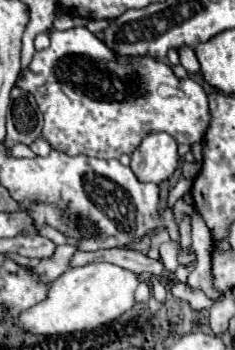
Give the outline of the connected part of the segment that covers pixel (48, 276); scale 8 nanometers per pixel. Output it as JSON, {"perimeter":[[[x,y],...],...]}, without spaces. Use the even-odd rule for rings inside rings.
{"perimeter":[[[58,245],[56,251],[54,251],[54,255],[48,257],[48,259],[42,259],[42,261],[34,267],[34,271],[40,275],[42,281],[52,283],[52,281],[58,279],[64,271],[70,269],[70,261],[72,261],[72,257],[74,257],[76,251],[78,251],[78,247],[74,247],[74,245]]]}

